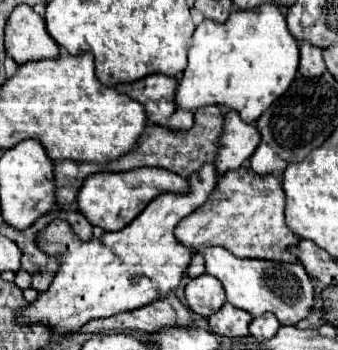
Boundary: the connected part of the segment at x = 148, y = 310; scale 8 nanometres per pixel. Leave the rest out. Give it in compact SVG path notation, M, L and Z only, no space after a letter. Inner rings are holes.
M156 300L140 310L130 310L124 314L116 314L106 320L92 320L80 332L108 332L108 330L140 330L140 332L156 332L160 328L176 326L174 308L168 300Z

